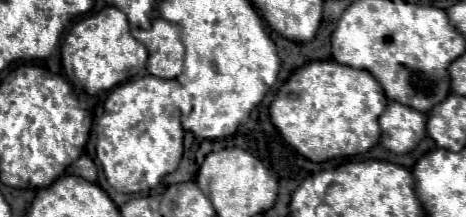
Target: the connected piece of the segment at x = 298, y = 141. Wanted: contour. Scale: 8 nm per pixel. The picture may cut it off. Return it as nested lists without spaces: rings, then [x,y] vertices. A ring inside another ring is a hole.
[[[317,60],[297,68],[271,102],[271,122],[283,140],[311,162],[345,158],[367,152],[379,140],[379,116],[387,106],[383,88],[367,70],[343,66],[335,60]],[[295,92],[297,98],[289,94]]]

